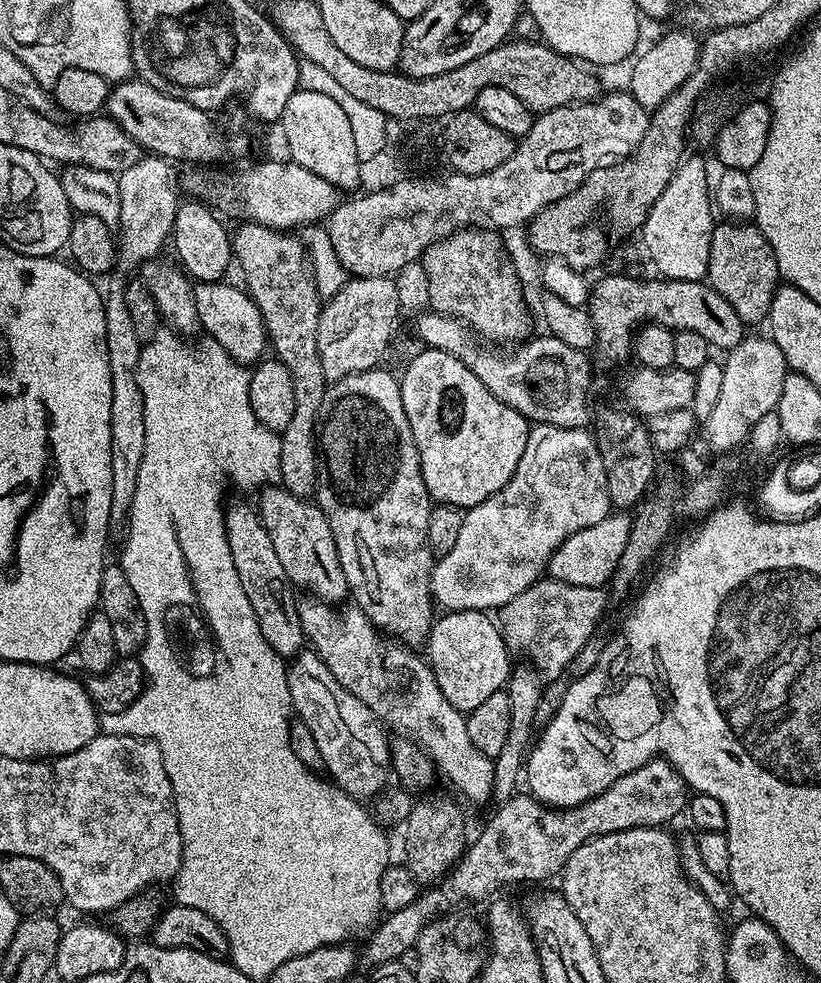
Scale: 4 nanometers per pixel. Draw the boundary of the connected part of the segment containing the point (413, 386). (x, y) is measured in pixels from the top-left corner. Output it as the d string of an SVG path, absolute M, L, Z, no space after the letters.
M437 348L420 350L399 381L402 406L418 446L422 478L429 497L437 504L453 504L456 508L467 510L498 494L498 490L510 482L522 458L522 450L526 450L530 421L518 414L518 410L506 406L506 402L498 402L498 398L494 398L494 394L490 394L490 390L486 390L471 370L458 362L458 358Z

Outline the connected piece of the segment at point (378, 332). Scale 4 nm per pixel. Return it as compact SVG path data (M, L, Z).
M358 276L349 279L321 307L318 318L318 358L322 358L322 374L326 374L329 382L365 372L383 361L380 359L387 354L388 343L400 320L400 288L394 281L392 276Z

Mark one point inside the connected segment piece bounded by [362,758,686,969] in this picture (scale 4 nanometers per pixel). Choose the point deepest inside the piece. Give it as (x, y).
(525, 839)

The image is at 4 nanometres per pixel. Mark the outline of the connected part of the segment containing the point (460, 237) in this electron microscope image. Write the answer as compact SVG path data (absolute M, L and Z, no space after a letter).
M465 226L459 232L452 232L443 240L436 240L425 250L422 257L424 276L428 279L428 300L431 311L440 312L444 316L454 316L463 320L481 340L496 346L515 346L529 339L530 332L524 328L516 328L508 332L508 312L513 308L516 312L524 312L528 304L524 301L524 288L516 277L514 269L508 265L504 257L504 244L500 241L501 233L483 226Z

